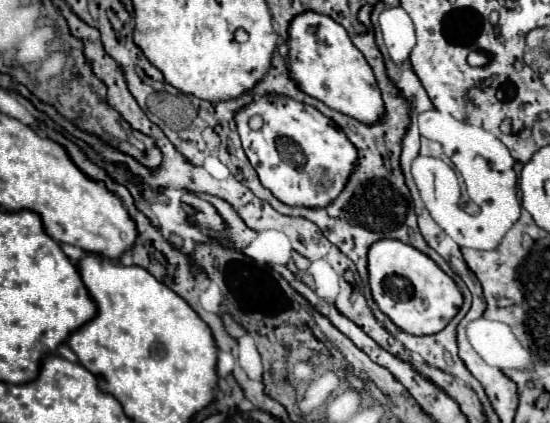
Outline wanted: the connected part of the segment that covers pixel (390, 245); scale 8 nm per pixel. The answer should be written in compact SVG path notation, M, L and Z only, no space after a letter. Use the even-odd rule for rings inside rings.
M379 240L369 250L369 284L373 298L395 326L413 336L441 332L457 316L463 294L455 280L447 276L429 256L399 240Z

